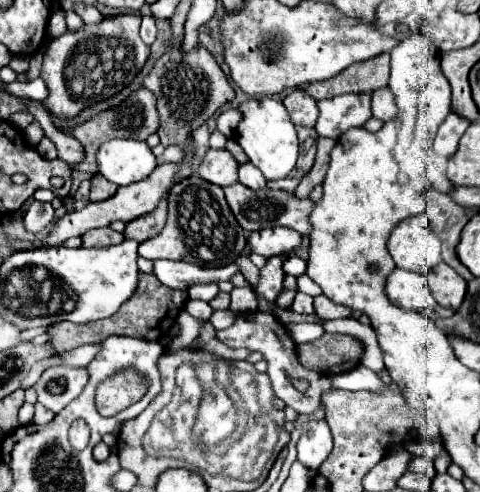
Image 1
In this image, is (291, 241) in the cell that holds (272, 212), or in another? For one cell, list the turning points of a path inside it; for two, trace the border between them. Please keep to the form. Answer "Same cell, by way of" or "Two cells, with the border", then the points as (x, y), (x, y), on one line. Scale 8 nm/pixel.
Two cells, with the border (247, 236), (273, 226), (286, 226), (303, 235)

